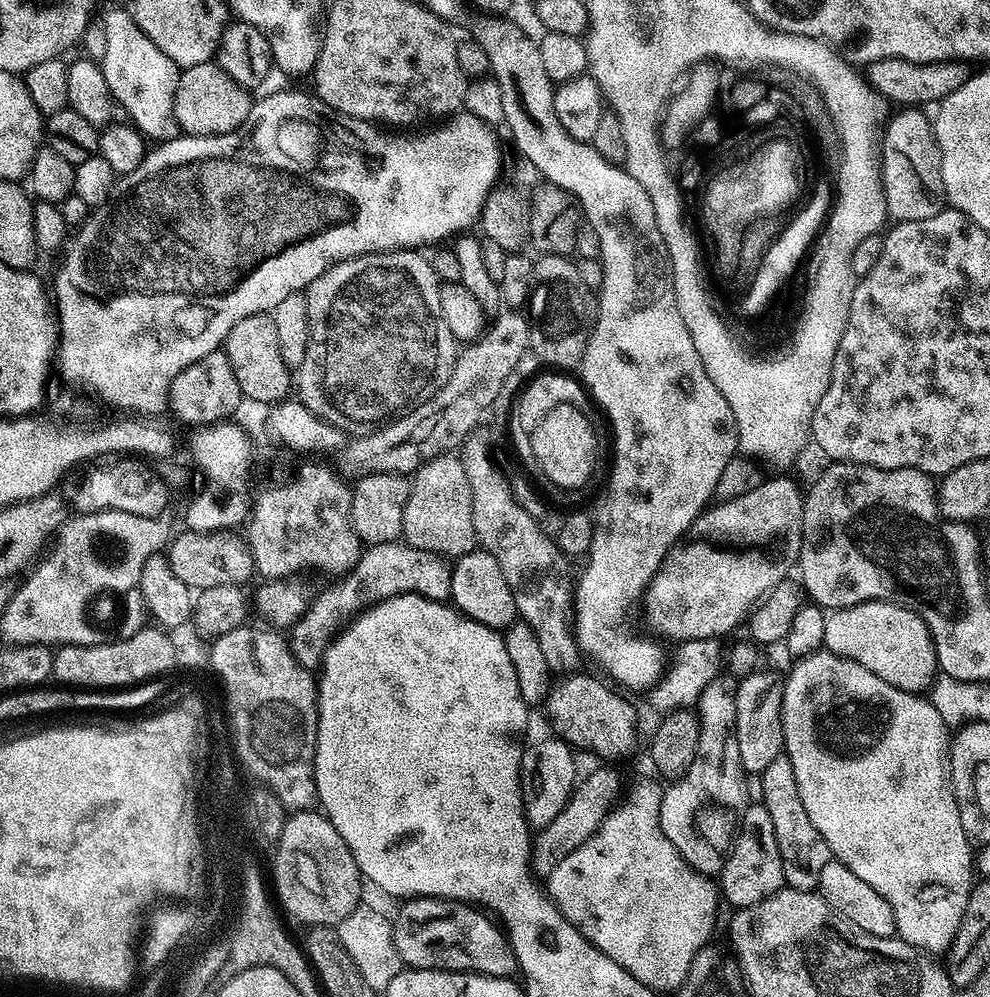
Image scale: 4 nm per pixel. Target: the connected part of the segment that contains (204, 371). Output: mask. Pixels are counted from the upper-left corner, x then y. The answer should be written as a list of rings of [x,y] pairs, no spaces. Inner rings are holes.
[[[217,350],[206,354],[206,358],[198,358],[186,370],[182,370],[174,378],[174,382],[168,391],[172,412],[187,426],[199,426],[201,424],[218,424],[227,421],[240,408],[242,395],[238,380],[234,374],[234,368],[230,364],[230,358],[224,350]]]

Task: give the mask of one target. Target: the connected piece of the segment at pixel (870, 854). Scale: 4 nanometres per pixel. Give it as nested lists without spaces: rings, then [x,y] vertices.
[[[827,650],[811,652],[809,656],[801,656],[789,670],[784,680],[784,697],[782,698],[782,730],[784,731],[783,755],[790,758],[790,766],[794,766],[794,778],[798,782],[798,794],[802,794],[802,806],[806,806],[806,814],[810,814],[810,822],[822,838],[826,838],[826,846],[830,846],[833,857],[842,863],[862,882],[867,882],[890,902],[890,910],[894,910],[896,918],[896,936],[910,946],[929,954],[947,953],[958,934],[958,926],[962,922],[962,914],[966,910],[966,902],[974,887],[974,848],[966,838],[966,830],[962,830],[962,818],[958,814],[958,802],[952,789],[952,757],[950,755],[950,728],[942,722],[942,714],[934,710],[931,699],[923,695],[898,690],[890,686],[890,682],[882,682],[878,674],[870,674],[866,666],[858,666],[858,662],[847,660]]]

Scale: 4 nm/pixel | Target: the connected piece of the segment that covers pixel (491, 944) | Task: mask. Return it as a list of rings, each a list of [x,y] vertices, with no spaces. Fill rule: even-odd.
[[[436,896],[408,898],[401,904],[404,905],[394,916],[392,929],[400,959],[409,969],[477,972],[479,976],[509,978],[517,975],[512,943],[508,941],[503,927],[479,907],[460,904],[457,900],[439,900]]]

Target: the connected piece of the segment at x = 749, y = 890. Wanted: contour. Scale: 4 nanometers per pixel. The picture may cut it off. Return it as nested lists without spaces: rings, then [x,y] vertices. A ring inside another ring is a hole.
[[[752,802],[740,817],[732,851],[718,877],[718,888],[723,899],[732,903],[733,909],[749,908],[761,904],[766,898],[785,887],[782,874],[782,854],[778,854],[778,838],[774,838],[774,825],[763,803]]]

